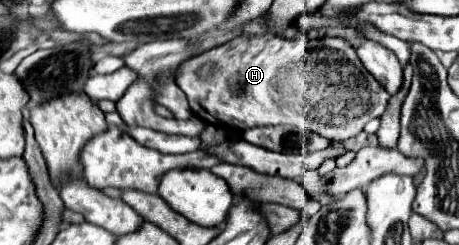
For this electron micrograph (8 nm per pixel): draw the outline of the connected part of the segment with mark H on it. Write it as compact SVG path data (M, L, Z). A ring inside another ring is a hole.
M238 36L186 60L178 68L176 82L186 92L192 112L210 124L236 130L292 124L304 132L318 132L330 142L356 136L366 122L386 112L390 100L390 94L358 62L354 46L334 36L320 40ZM210 58L220 68L212 78L202 80L196 70Z

